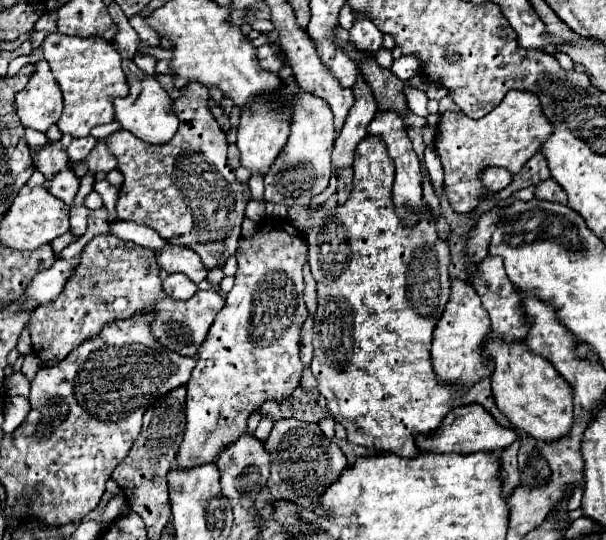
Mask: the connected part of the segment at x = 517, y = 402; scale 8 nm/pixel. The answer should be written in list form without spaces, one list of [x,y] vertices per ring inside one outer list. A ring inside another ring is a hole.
[[[490,334],[484,356],[494,360],[492,372],[492,392],[496,406],[512,422],[512,426],[526,430],[532,438],[540,442],[556,442],[568,434],[572,428],[572,388],[558,374],[558,370],[542,356],[532,354],[524,342],[516,346],[504,346],[500,336]]]

